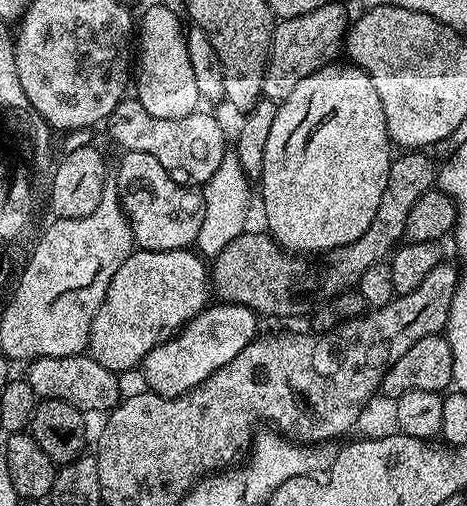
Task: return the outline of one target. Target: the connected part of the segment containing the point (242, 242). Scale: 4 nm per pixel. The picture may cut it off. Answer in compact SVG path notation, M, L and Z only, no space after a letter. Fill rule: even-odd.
M408 151L403 155L397 156L392 162L392 174L388 176L388 186L382 195L382 203L378 203L378 215L374 215L374 223L354 243L350 243L341 249L332 250L325 265L316 265L311 269L307 265L307 260L297 259L293 254L281 249L280 244L276 242L267 232L252 233L246 231L226 247L211 262L210 280L215 296L221 302L230 305L245 305L250 307L261 318L267 317L296 317L299 313L307 314L316 308L317 305L328 301L331 297L337 297L343 293L355 290L360 284L362 275L370 267L374 267L379 261L391 258L394 250L404 241L404 232L406 231L406 221L410 219L410 213L414 211L414 205L418 203L424 193L430 191L438 181L438 165L428 158L429 154L424 151Z

